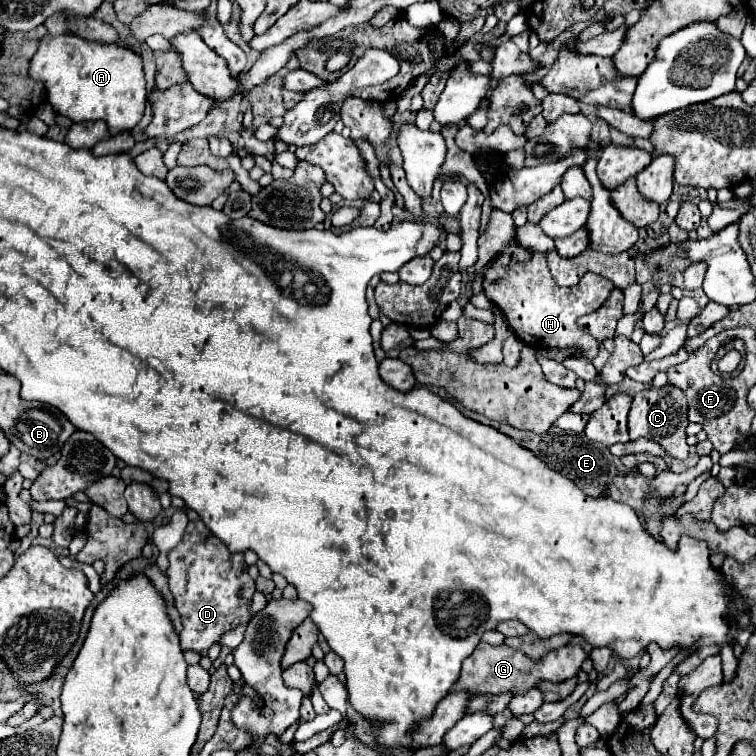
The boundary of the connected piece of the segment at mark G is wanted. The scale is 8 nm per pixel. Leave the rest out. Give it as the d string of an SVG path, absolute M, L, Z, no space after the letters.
M480 641L478 647L474 649L474 653L464 659L462 673L450 691L466 691L470 695L510 693L512 697L516 697L516 695L524 695L530 689L538 687L542 681L562 683L562 681L574 677L580 671L580 665L584 659L586 659L586 653L580 645L562 645L562 647L546 653L540 661L530 661L530 658L518 649L510 649L506 645L494 647L494 645Z

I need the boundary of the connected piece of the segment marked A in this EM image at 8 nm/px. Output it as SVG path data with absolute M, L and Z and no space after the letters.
M44 35L30 63L30 75L42 81L54 111L72 121L104 121L110 135L132 131L146 109L146 79L142 59L114 45L86 43L76 35Z

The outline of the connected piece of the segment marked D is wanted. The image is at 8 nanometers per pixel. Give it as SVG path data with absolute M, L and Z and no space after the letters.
M190 521L186 527L186 533L182 541L168 553L168 583L170 591L174 595L174 607L180 613L182 619L182 631L180 631L180 645L182 649L192 651L208 651L214 643L220 641L220 637L234 629L240 623L248 623L248 607L252 601L252 595L256 591L254 581L248 575L248 565L244 563L242 553L230 553L226 545L210 533L210 529L202 521Z

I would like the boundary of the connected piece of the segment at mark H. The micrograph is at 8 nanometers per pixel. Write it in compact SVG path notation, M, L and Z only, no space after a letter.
M516 241L508 243L484 275L484 293L504 311L512 331L528 347L574 347L588 359L594 359L598 345L586 345L586 331L578 327L578 317L596 311L614 289L612 281L586 273L584 281L570 287L558 287L548 273L546 255L520 247Z

